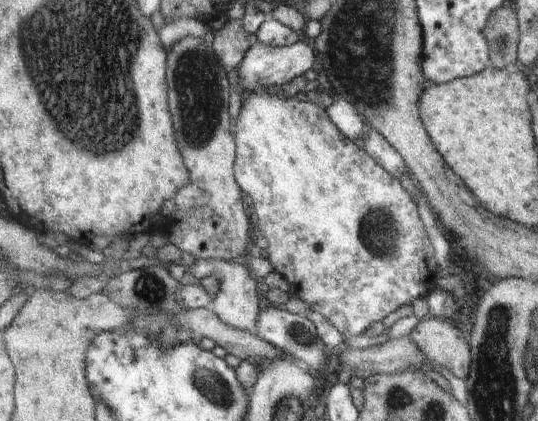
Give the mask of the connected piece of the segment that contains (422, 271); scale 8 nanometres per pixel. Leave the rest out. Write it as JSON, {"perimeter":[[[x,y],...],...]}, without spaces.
{"perimeter":[[[264,90],[257,93],[244,94],[243,104],[237,122],[234,125],[234,134],[237,145],[236,177],[241,190],[250,200],[258,235],[264,236],[269,242],[267,259],[275,270],[275,275],[283,277],[290,286],[288,292],[298,296],[311,310],[321,313],[333,326],[349,340],[348,336],[357,336],[373,322],[383,320],[387,314],[405,306],[411,305],[417,298],[427,297],[438,286],[437,259],[431,246],[427,232],[423,230],[419,212],[415,201],[406,192],[397,177],[393,177],[366,151],[349,140],[328,117],[326,109],[311,101],[295,99],[280,99],[271,97]]]}

